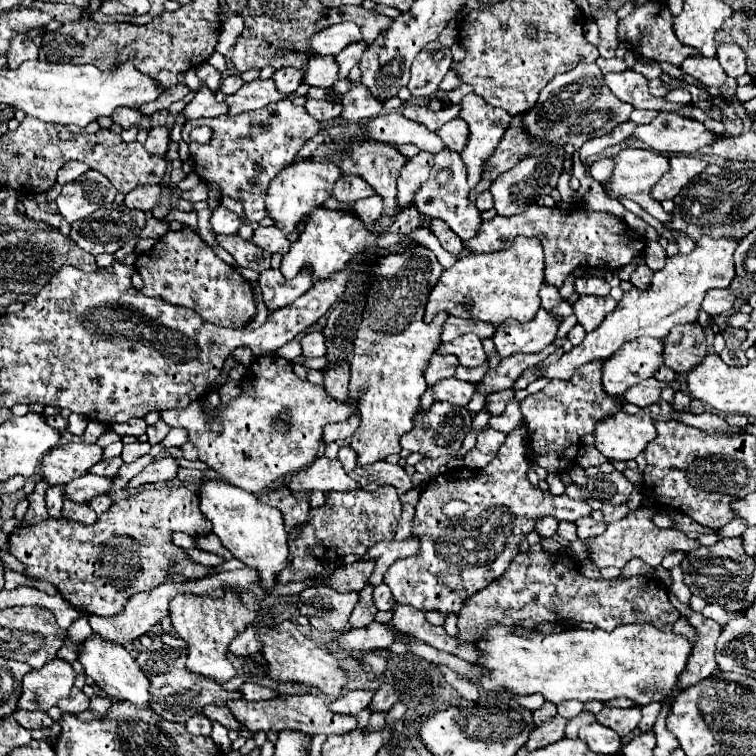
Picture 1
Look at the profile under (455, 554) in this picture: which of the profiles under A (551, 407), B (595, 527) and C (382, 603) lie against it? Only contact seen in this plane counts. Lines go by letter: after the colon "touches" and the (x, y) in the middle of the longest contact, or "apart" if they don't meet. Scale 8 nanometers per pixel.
A: touches (526, 441)
B: touches (582, 517)
C: touches (391, 592)

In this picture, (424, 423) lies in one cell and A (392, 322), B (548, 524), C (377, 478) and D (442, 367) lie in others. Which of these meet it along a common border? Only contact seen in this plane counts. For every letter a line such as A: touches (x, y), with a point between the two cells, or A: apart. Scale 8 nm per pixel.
A: touches (409, 430)
B: apart
C: apart
D: apart

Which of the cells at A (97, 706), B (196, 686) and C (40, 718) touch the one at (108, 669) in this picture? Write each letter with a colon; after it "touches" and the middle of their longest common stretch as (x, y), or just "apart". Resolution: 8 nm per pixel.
A: touches (107, 696)
B: touches (148, 680)
C: apart

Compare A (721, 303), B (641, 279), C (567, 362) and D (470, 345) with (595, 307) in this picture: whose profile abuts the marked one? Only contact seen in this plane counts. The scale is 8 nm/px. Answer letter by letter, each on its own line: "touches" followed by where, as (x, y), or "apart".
A: apart
B: apart
C: touches (604, 319)
D: apart

